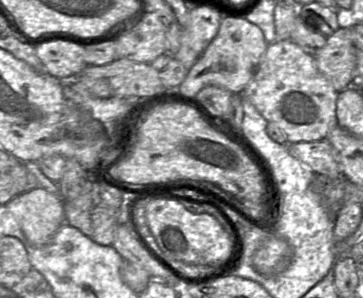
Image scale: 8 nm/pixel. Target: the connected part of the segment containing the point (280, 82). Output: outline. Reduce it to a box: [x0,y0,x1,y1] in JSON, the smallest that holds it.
[236,39,338,144]

